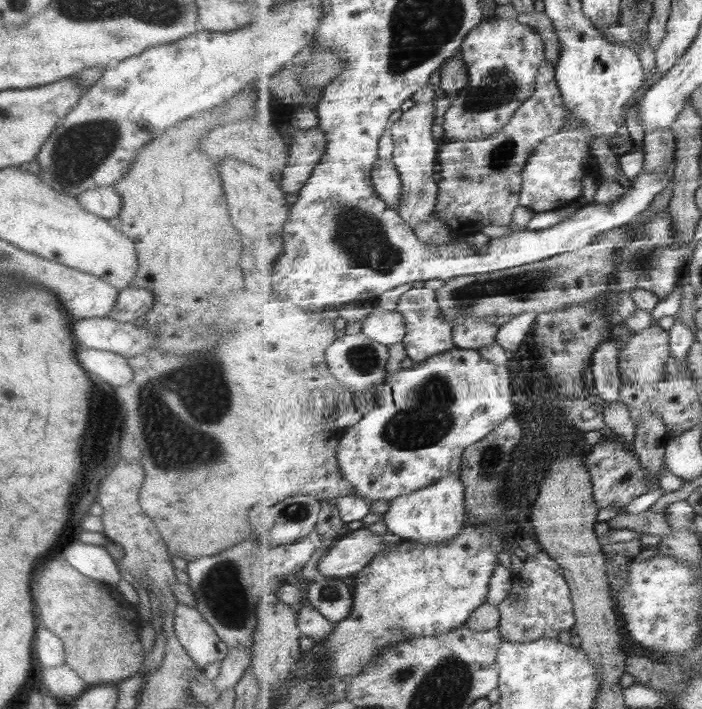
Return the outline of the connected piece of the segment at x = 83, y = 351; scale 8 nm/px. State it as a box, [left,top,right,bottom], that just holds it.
[74,346,134,388]

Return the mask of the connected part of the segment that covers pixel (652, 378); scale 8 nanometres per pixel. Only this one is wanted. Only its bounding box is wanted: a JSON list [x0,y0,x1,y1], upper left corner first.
[619,325,672,387]

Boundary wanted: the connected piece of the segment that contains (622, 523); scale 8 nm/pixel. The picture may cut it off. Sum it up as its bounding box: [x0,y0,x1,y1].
[607,511,674,537]

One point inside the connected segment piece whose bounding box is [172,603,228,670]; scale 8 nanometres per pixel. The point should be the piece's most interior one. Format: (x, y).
(199, 641)

